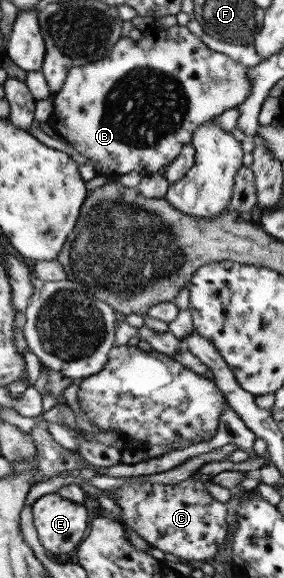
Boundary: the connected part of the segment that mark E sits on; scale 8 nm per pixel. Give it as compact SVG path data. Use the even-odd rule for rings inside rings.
M58 492L40 496L32 505L38 539L53 554L69 554L85 538L89 514L85 505L75 504Z

